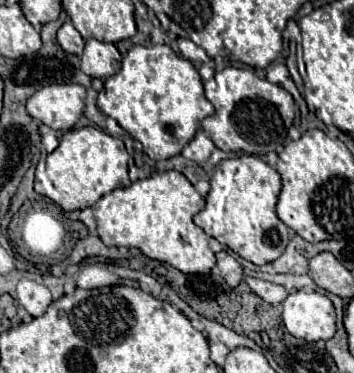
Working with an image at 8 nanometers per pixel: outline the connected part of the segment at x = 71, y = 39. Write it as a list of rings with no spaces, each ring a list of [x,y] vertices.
[[[67,21],[67,23],[63,23],[63,25],[59,27],[59,31],[57,31],[57,41],[59,41],[59,45],[61,45],[67,53],[73,53],[73,55],[81,55],[83,45],[85,45],[83,37],[79,35],[79,31],[73,27],[71,21]]]

